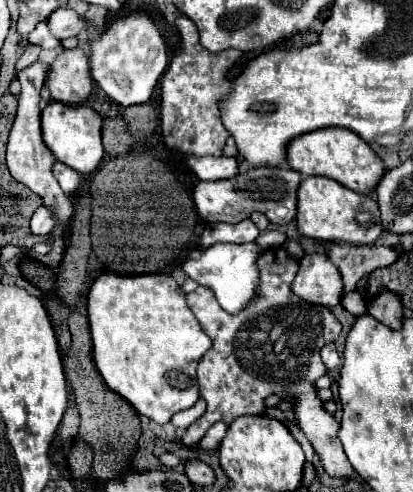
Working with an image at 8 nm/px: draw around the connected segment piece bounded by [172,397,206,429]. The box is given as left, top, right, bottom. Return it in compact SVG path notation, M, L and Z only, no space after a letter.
M200 397L194 407L176 413L176 415L172 417L172 425L174 425L176 429L188 429L188 425L192 425L194 421L198 421L204 411L206 411L206 401Z

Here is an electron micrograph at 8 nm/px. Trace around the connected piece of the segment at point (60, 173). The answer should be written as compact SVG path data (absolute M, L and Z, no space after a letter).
M56 163L56 165L54 165L54 177L58 179L60 187L62 187L68 195L74 193L74 191L80 187L80 173L74 171L74 169L70 169L70 167L64 165L64 163Z

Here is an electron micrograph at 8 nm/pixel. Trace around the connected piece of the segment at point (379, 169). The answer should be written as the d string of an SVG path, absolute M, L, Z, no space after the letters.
M316 129L314 133L306 133L306 137L294 137L294 141L290 141L290 157L286 161L302 175L330 177L356 193L374 191L386 171L384 163L370 145L366 145L366 141L350 129Z

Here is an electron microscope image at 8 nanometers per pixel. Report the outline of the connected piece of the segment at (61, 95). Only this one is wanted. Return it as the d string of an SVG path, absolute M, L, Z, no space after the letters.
M80 47L64 49L50 65L48 87L52 99L60 103L66 105L82 103L92 91L88 55Z

